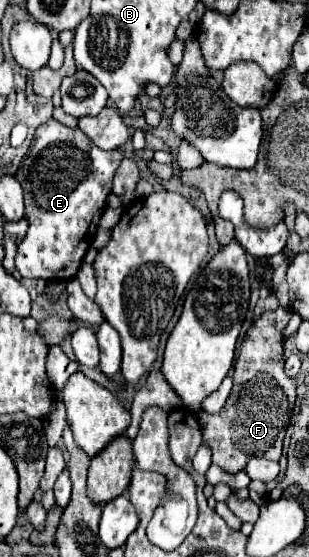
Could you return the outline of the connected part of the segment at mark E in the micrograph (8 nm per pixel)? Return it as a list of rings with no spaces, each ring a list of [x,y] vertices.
[[[50,119],[42,123],[36,133],[34,141],[30,145],[30,151],[26,153],[20,169],[18,179],[24,189],[24,201],[26,201],[26,219],[30,223],[28,235],[18,247],[16,255],[16,269],[22,277],[30,279],[44,279],[44,281],[70,281],[76,277],[82,259],[94,241],[94,233],[100,221],[100,215],[106,209],[106,199],[112,193],[112,177],[122,161],[122,151],[104,151],[98,149],[92,139],[82,133],[78,127],[66,127],[58,123],[56,119]]]

